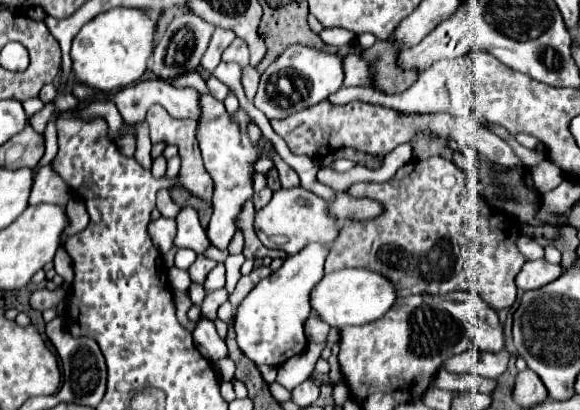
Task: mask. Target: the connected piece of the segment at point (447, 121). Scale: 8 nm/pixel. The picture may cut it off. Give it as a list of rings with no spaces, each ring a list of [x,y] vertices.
[[[322,101],[320,105],[314,105],[312,109],[304,109],[292,117],[280,119],[280,121],[270,121],[272,129],[286,139],[286,145],[290,147],[292,153],[296,155],[306,155],[306,157],[326,157],[330,151],[340,149],[340,147],[352,147],[358,151],[366,151],[372,155],[386,155],[390,153],[396,145],[412,141],[416,135],[434,135],[434,137],[450,137],[458,145],[470,145],[478,149],[486,159],[492,163],[498,163],[502,167],[514,167],[522,165],[514,151],[490,129],[480,127],[478,121],[474,119],[458,119],[450,113],[424,113],[424,115],[404,115],[398,111],[392,111],[388,107],[380,105],[370,105],[364,101],[350,101],[346,105],[330,105],[328,101]]]

